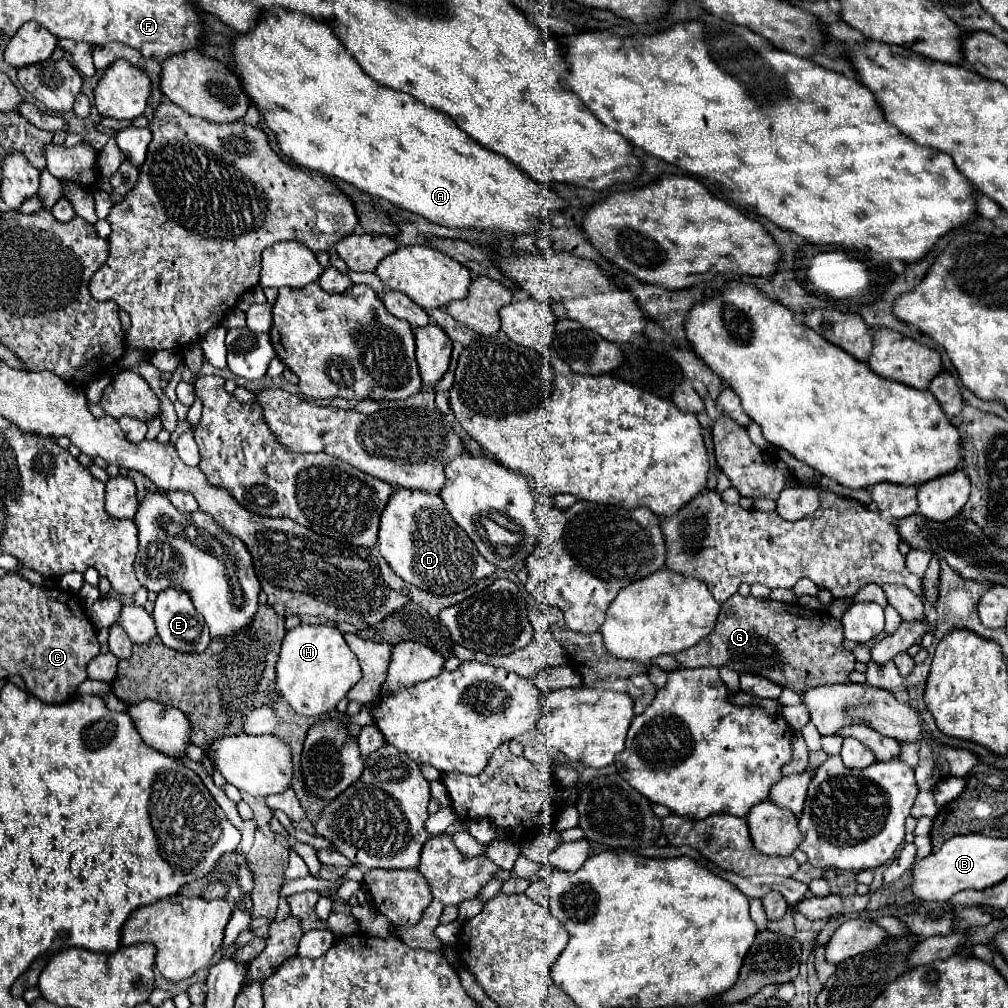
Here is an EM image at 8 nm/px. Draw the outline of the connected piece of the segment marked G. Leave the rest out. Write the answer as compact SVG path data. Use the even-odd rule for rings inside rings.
M732 595L726 603L720 607L718 621L714 625L714 631L704 637L700 643L694 647L680 651L676 655L676 661L680 667L730 667L738 673L756 673L762 675L780 687L792 689L796 693L802 693L810 687L820 687L820 685L832 685L832 683L848 683L848 675L854 671L854 655L852 651L846 651L842 647L844 635L842 635L842 623L830 617L826 611L812 611L796 603L782 603L782 601L772 601L772 599L754 599L742 597L742 595Z

